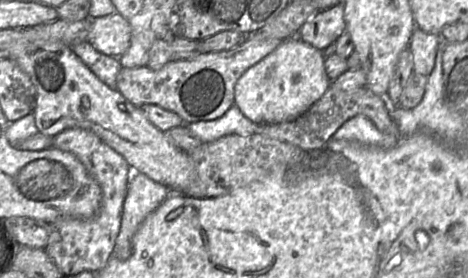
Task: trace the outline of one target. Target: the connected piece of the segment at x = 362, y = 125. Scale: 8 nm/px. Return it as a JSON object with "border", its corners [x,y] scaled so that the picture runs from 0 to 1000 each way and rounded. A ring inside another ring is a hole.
{"border":[[[767,410],[741,432],[712,486],[716,504],[761,507],[778,522],[821,529],[821,486],[808,475],[799,439]]]}

